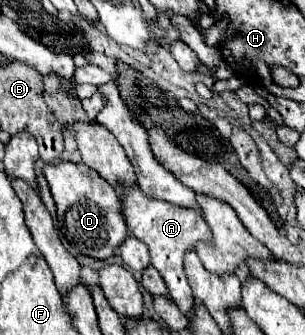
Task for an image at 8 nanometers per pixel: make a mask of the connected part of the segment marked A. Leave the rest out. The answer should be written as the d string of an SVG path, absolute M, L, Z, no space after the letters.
M123 187L121 213L127 221L131 235L135 235L143 243L147 243L149 255L151 255L151 265L165 279L171 299L179 305L179 309L185 315L189 315L195 299L193 299L193 293L189 289L189 283L187 283L187 277L183 271L183 253L189 247L193 249L197 241L205 241L205 243L211 241L211 231L209 231L205 219L197 211L191 211L187 207L175 207L167 201L145 197L143 191L139 191L139 187Z

